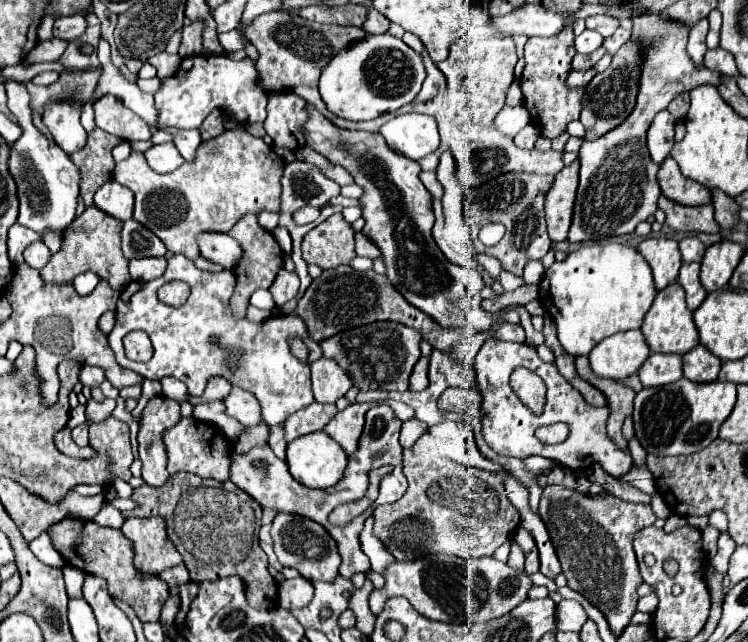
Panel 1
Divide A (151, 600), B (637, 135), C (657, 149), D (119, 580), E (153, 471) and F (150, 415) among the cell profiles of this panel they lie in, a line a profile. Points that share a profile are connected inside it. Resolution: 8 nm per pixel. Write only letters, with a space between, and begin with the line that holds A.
A D
B
C
E F

